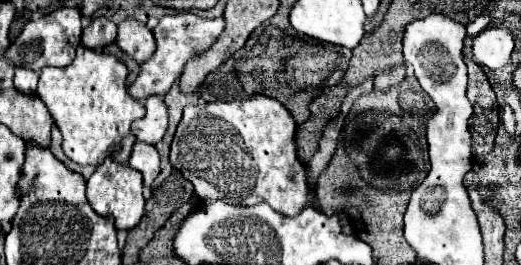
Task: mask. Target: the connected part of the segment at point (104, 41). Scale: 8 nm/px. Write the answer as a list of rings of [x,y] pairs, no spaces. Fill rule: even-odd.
[[[106,17],[90,21],[90,25],[84,27],[82,31],[82,45],[86,45],[88,49],[102,49],[114,41],[116,41],[116,25]]]

